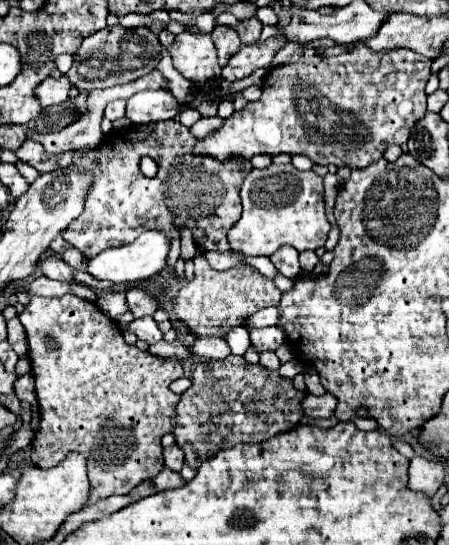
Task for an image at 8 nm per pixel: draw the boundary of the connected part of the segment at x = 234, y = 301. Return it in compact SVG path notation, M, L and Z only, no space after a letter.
M203 255L193 259L195 279L185 283L173 303L175 317L183 321L195 337L221 337L225 339L229 329L245 325L249 315L263 307L273 307L281 299L281 291L273 279L261 275L253 267L231 267L227 271L213 271Z

